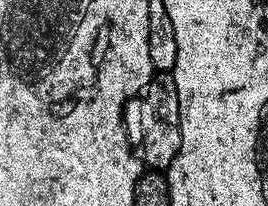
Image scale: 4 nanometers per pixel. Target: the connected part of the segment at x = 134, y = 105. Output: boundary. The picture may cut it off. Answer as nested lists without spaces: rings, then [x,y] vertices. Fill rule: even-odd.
[[[155,74],[141,92],[126,103],[126,137],[139,160],[150,170],[165,170],[176,158],[182,141],[180,130],[180,94],[176,94],[173,75]]]

